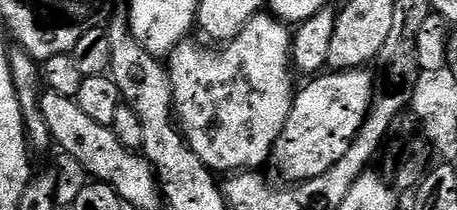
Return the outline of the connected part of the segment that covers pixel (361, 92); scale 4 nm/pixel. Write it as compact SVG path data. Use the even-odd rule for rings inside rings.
M350 68L348 70L329 70L318 74L308 81L305 89L298 91L293 97L291 114L287 114L287 122L273 144L271 153L272 163L277 163L277 168L286 176L286 181L300 182L319 178L319 174L327 174L341 156L347 154L355 134L359 134L359 126L367 118L369 103L373 97L375 76L372 71L365 68Z

